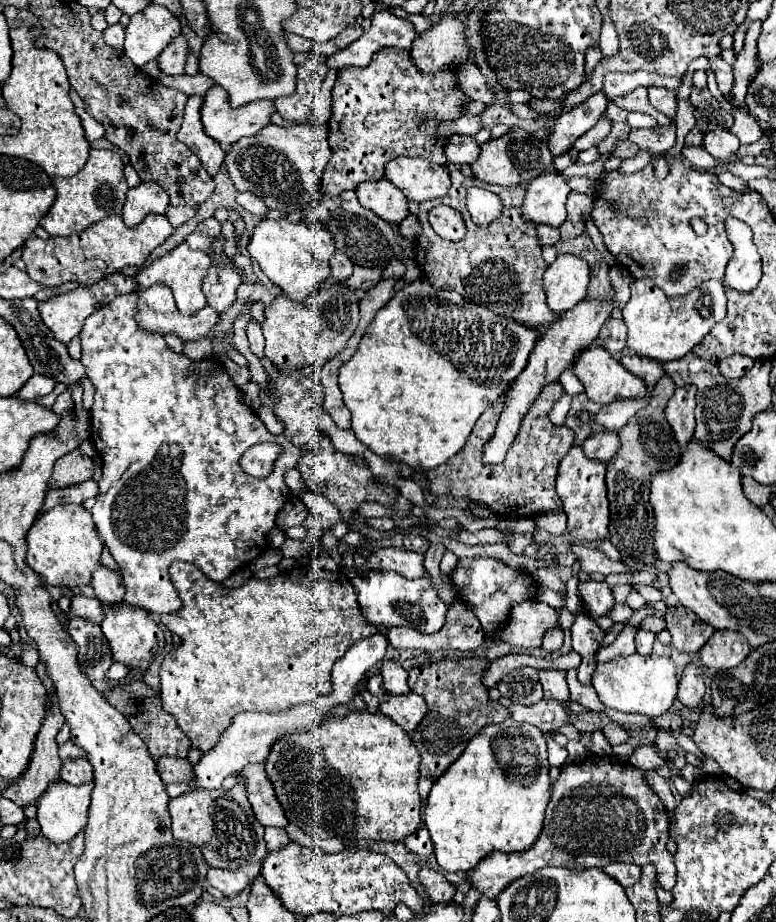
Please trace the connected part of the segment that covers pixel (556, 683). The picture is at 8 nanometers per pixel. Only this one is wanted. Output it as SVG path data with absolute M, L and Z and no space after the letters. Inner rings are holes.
M545 670L541 672L541 684L543 684L543 698L545 700L557 700L557 702L567 702L569 700L569 688L565 682L565 672L563 670Z

